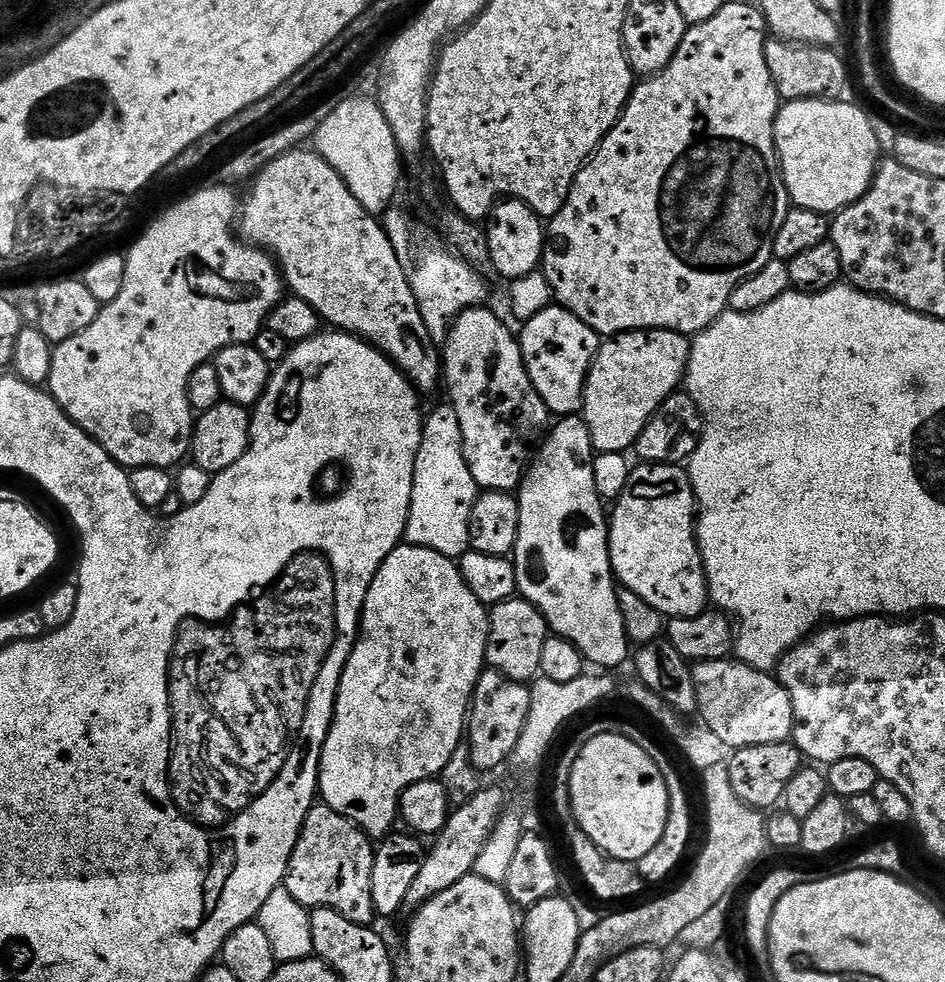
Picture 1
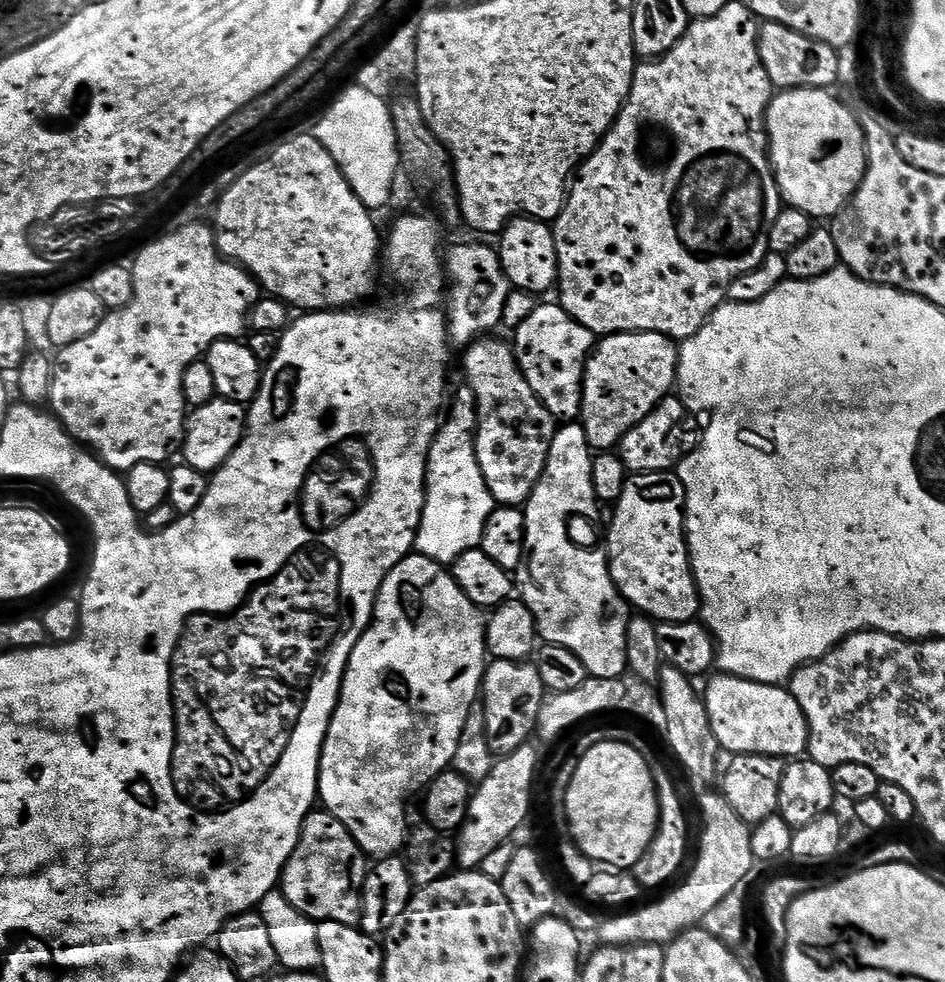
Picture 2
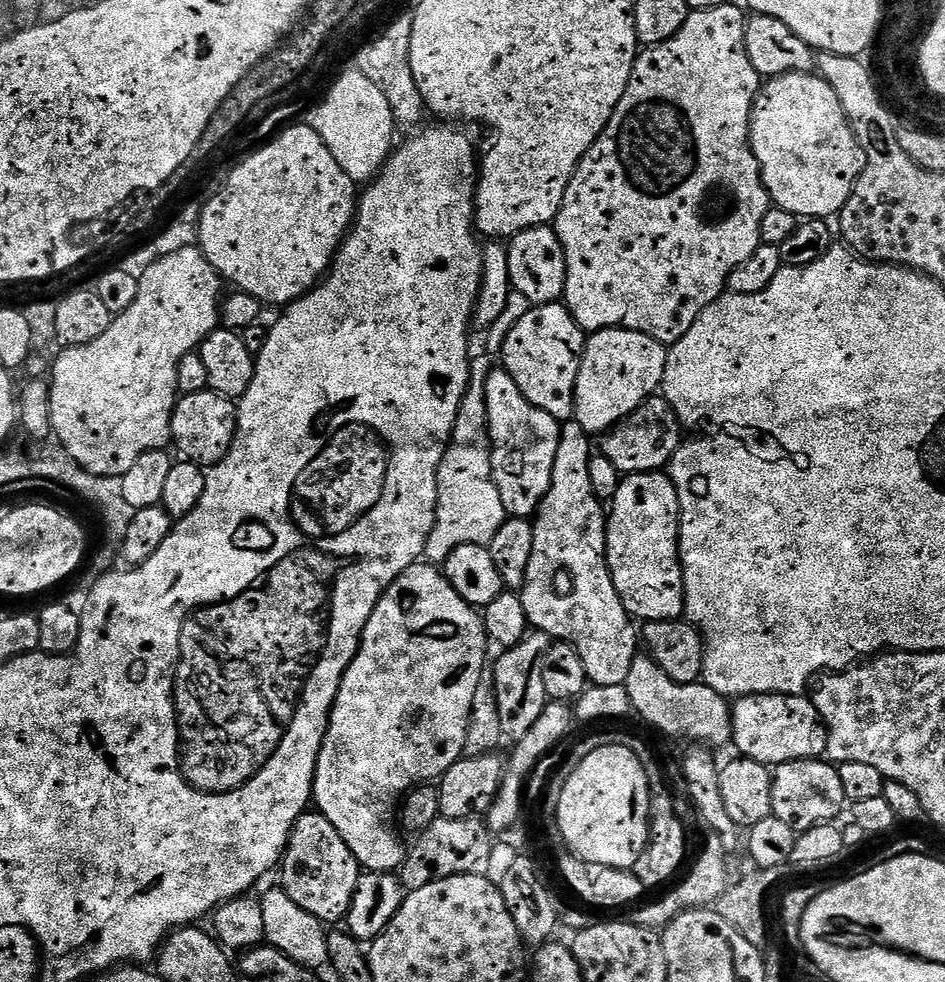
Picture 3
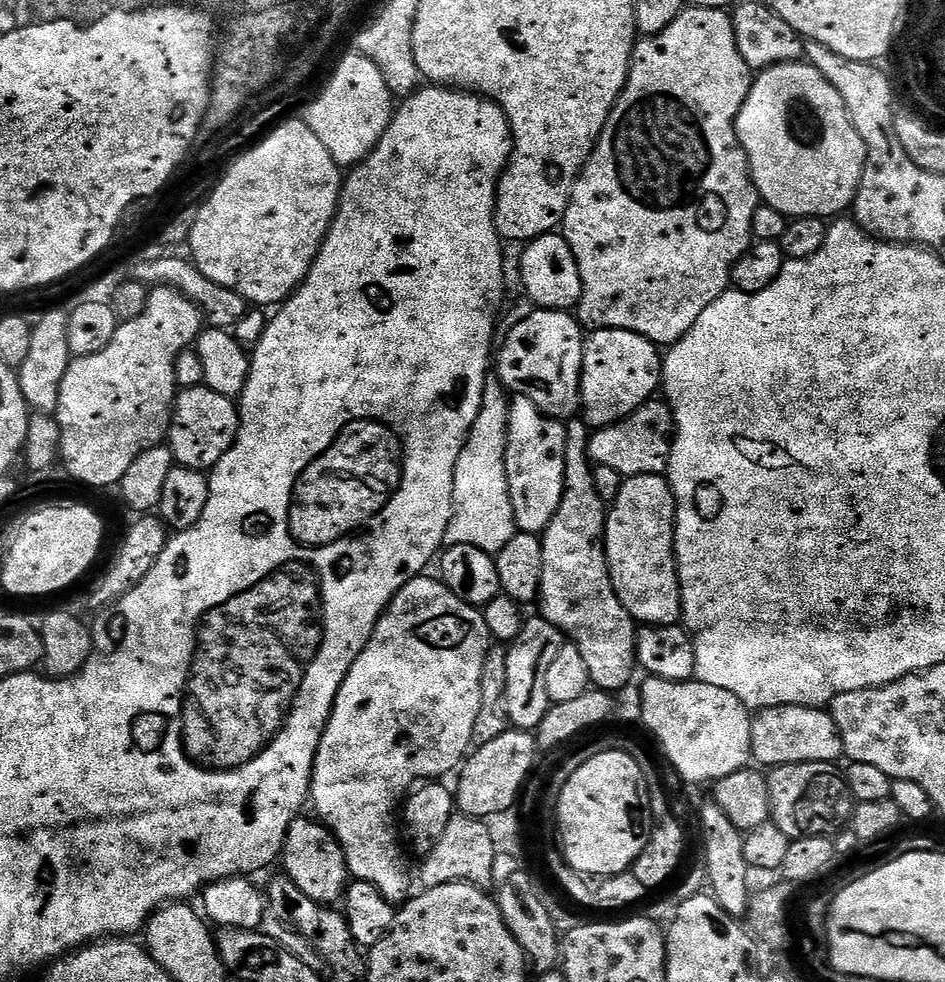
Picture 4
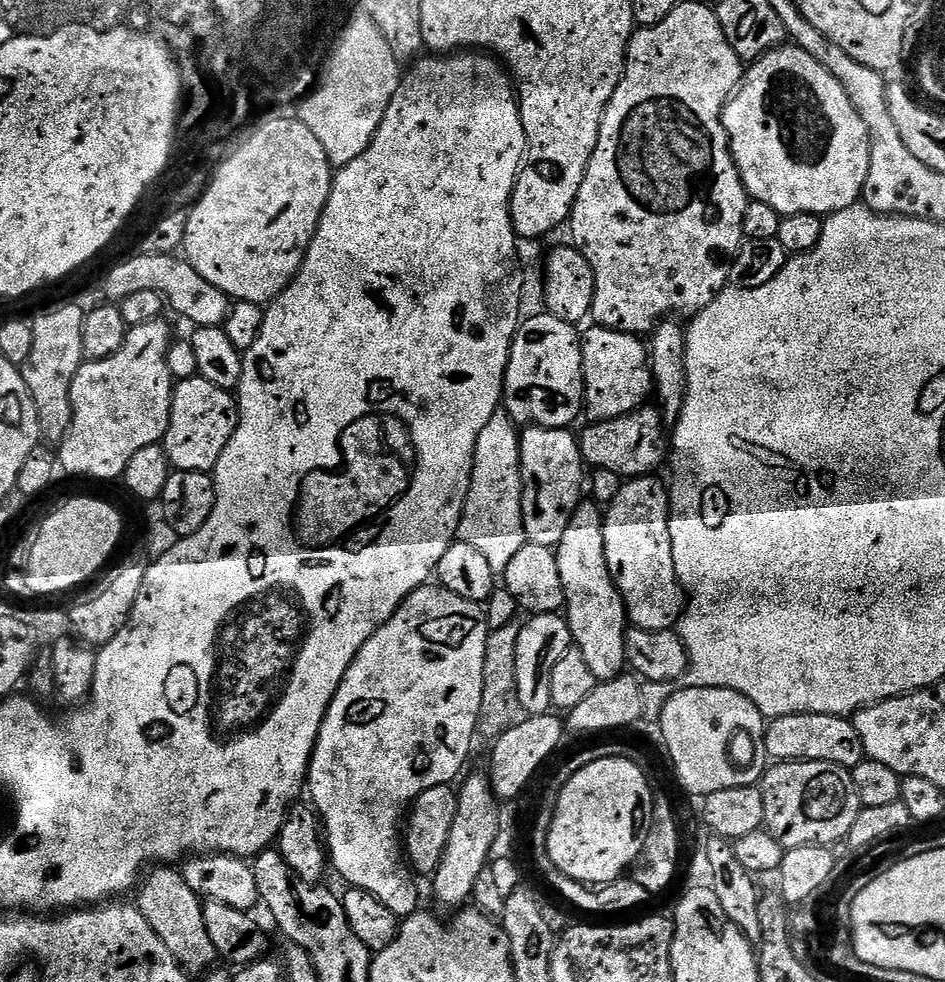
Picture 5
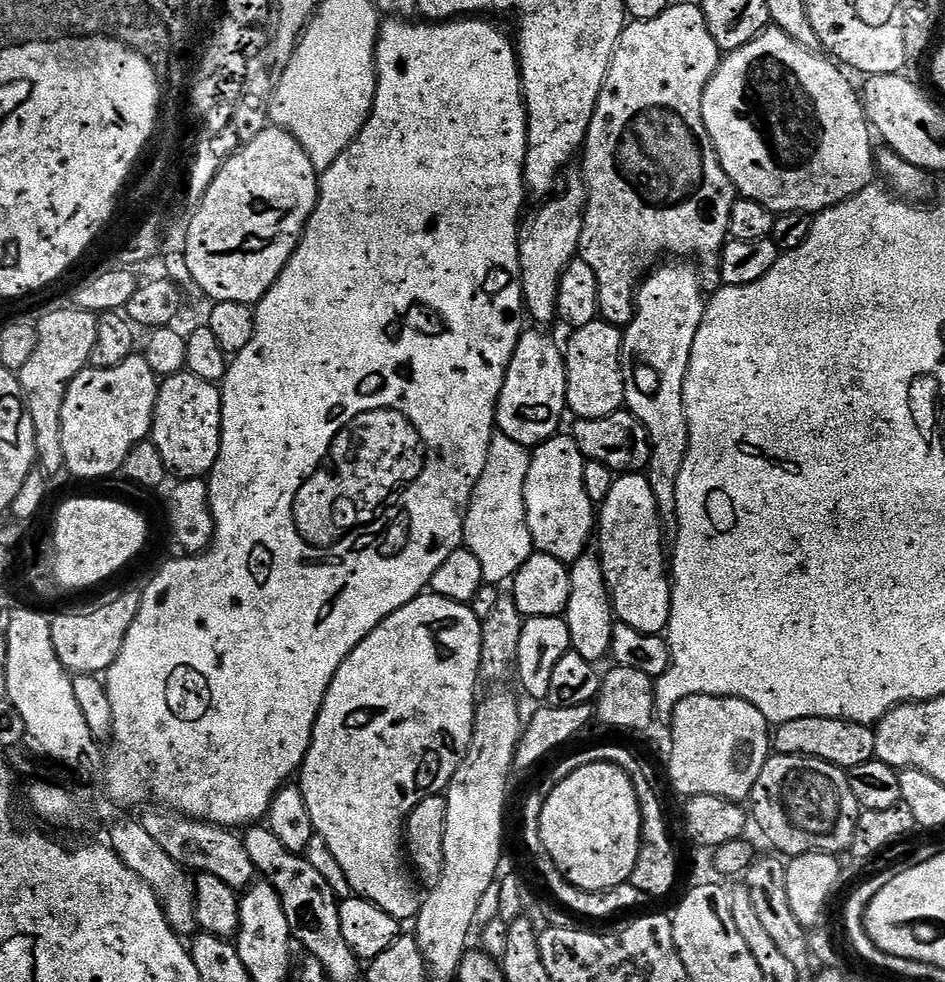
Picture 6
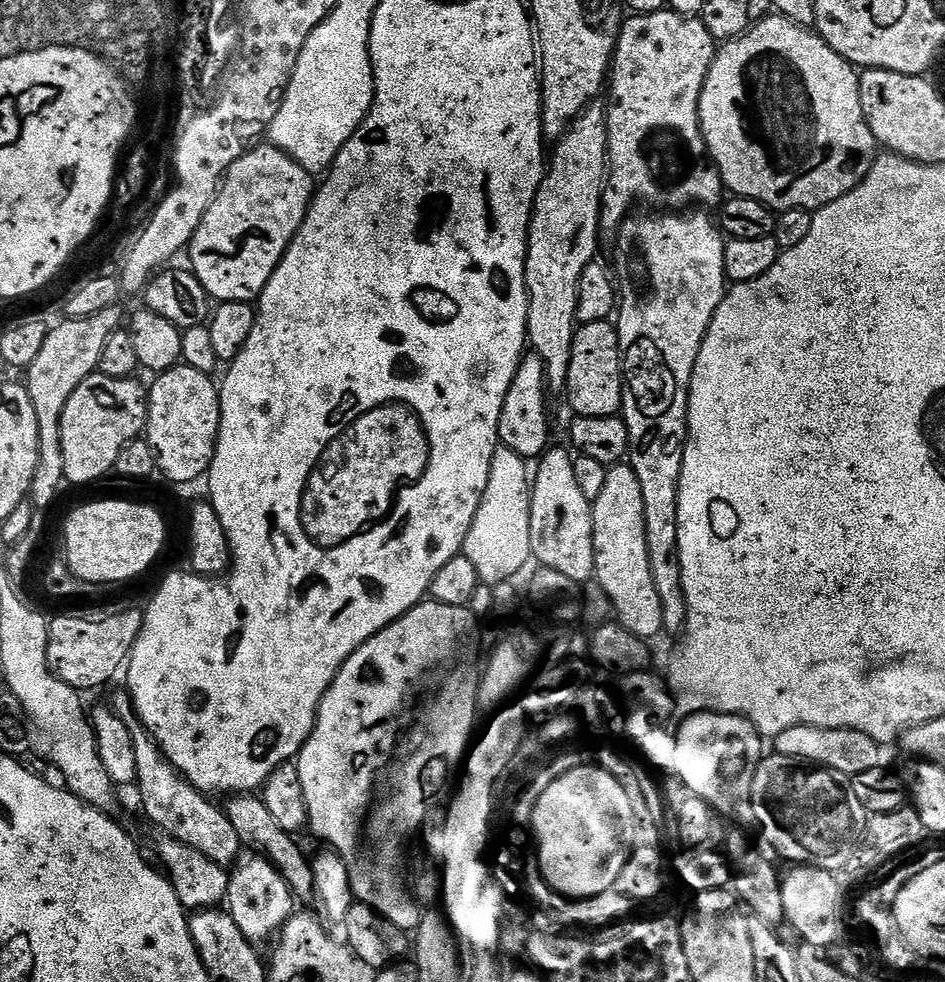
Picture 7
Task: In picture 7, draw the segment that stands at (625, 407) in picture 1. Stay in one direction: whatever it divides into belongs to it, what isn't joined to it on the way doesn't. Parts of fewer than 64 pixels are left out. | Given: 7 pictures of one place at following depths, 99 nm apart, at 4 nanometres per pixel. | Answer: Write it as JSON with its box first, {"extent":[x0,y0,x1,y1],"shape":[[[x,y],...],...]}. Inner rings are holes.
{"extent":[566,320,624,416],"shape":[[[599,320],[579,325],[572,336],[572,349],[568,362],[568,383],[566,397],[576,416],[614,416],[624,407],[624,389],[622,379],[622,361],[620,359],[620,335],[616,332],[615,323]]]}

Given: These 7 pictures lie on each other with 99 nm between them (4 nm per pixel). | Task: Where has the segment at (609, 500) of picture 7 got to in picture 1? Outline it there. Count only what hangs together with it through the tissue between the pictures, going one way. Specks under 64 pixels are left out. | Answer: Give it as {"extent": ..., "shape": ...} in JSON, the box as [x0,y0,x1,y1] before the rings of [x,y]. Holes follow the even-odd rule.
{"extent":[608,464,709,618],"shape":[[[645,464],[633,467],[626,490],[614,502],[608,525],[608,549],[615,579],[650,602],[665,618],[694,618],[709,607],[708,579],[696,544],[696,495],[687,471],[675,464]]]}

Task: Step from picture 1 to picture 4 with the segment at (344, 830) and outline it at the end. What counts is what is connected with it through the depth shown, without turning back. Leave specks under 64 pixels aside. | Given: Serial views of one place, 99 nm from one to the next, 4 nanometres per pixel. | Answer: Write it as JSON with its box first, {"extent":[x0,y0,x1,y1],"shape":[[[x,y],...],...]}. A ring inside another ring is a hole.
{"extent":[282,818,350,906],"shape":[[[297,818],[289,826],[282,849],[282,872],[292,879],[294,886],[298,886],[302,894],[306,894],[306,898],[332,906],[343,897],[350,883],[346,858],[335,836],[323,823],[312,820]]]}

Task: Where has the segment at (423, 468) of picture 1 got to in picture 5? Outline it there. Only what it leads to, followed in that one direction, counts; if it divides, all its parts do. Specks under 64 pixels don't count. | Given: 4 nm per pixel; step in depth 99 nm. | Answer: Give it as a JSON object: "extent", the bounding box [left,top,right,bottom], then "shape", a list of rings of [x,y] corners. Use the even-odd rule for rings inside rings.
{"extent":[458,410,526,574],"shape":[[[497,410],[478,434],[458,540],[479,550],[490,562],[490,570],[497,574],[504,573],[506,566],[514,562],[514,554],[526,542],[520,497],[520,432],[503,410]]]}

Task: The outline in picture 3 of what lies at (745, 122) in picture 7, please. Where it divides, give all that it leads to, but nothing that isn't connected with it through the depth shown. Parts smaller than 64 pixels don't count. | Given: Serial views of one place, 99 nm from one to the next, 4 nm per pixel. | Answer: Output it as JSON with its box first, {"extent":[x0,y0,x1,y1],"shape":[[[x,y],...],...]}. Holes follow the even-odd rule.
{"extent":[750,72,864,218],"shape":[[[812,72],[773,76],[761,87],[752,108],[750,139],[771,203],[797,218],[835,217],[846,206],[864,169],[864,152],[842,110],[842,102],[838,102],[838,94],[823,76]]]}

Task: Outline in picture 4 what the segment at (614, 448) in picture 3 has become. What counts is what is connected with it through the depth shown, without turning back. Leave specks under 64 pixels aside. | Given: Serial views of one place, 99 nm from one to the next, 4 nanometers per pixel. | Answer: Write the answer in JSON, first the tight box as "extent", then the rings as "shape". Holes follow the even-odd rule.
{"extent":[588,398,673,478],"shape":[[[653,398],[626,418],[595,429],[588,437],[588,458],[593,465],[610,466],[625,478],[659,476],[667,473],[673,435],[672,408],[663,399]]]}

